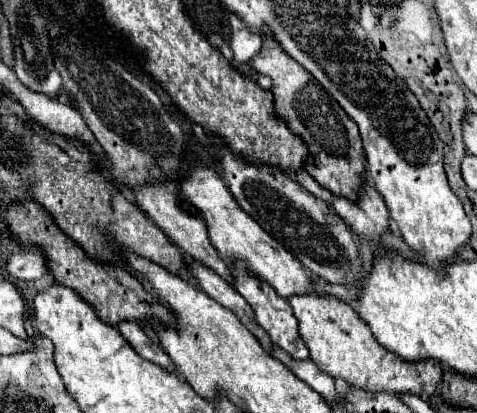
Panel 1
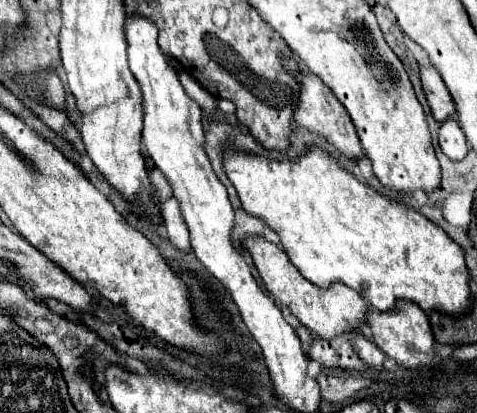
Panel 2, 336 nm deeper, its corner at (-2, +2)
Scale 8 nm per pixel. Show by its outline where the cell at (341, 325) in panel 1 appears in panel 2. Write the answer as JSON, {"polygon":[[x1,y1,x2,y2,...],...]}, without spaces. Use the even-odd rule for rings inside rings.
{"polygon":[[252,235,252,237,244,237,242,241,242,247,250,253,256,269,258,269,258,275,260,279,264,281,266,289,272,293,272,297,290,309,290,313,300,319,300,323,304,327,310,329,310,333,318,335,318,337,324,337,324,339,332,339,334,335,340,335,340,333,350,333,350,331,358,331,362,329,364,325,364,313,368,313,368,305,366,301,354,291,354,289,348,289,344,283,334,283,330,287,318,287,318,285,312,285,308,279,304,279,300,275,300,271,288,261,286,253,258,237,258,235]]}

